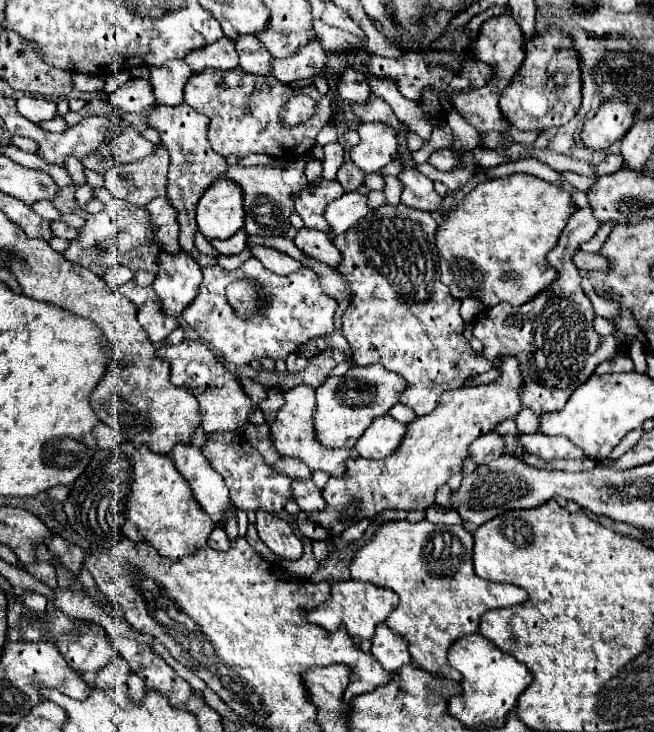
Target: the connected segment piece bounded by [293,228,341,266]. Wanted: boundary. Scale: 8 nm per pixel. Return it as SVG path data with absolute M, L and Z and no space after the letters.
M301 228L293 240L301 252L305 252L311 258L317 258L329 266L339 264L339 250L331 244L331 238L321 232L321 230L311 230L311 228Z

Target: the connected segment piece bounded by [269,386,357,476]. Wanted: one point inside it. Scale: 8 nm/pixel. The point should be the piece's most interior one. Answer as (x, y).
(292, 430)

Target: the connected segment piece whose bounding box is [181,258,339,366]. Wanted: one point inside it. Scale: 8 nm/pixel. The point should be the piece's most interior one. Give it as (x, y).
(297, 310)

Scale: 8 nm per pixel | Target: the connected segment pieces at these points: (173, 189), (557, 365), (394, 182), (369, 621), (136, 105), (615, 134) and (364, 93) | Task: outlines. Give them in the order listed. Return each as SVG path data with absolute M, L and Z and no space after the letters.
M189 104L179 106L155 106L149 110L149 124L161 132L161 144L169 150L171 164L169 164L169 184L167 184L167 198L171 206L177 210L177 222L181 226L179 244L183 250L193 246L193 234L197 232L195 224L195 204L199 196L229 168L225 158L213 152L207 140L207 116L195 112Z
M591 208L577 210L561 232L559 244L547 254L547 262L557 272L553 284L519 308L497 304L495 308L485 308L475 318L473 336L483 344L491 344L491 358L515 356L519 360L523 376L523 392L519 398L523 406L531 408L535 414L563 408L567 398L593 374L597 364L617 352L615 338L601 336L593 330L593 306L583 294L579 270L571 262L579 244L591 240L597 228L599 222L593 218Z
M383 176L383 180L385 180L383 194L385 194L387 204L393 204L393 206L399 204L399 196L401 196L401 190L403 190L401 182L395 176Z
M355 580L335 582L335 584L331 584L331 600L323 606L309 610L307 620L311 624L321 626L329 634L339 630L339 626L345 626L353 638L371 640L377 624L385 622L385 618L393 612L395 604L399 604L399 596L395 596L395 592L391 592L389 588L379 588L375 584L363 584L363 582L355 582Z
M131 78L109 94L109 102L123 112L143 112L155 104L155 98L145 78Z
M607 100L597 114L585 122L581 130L581 142L585 148L605 150L625 136L633 124L633 106L621 100Z
M347 68L337 80L337 92L347 102L365 102L369 100L369 86L363 72L355 68Z

